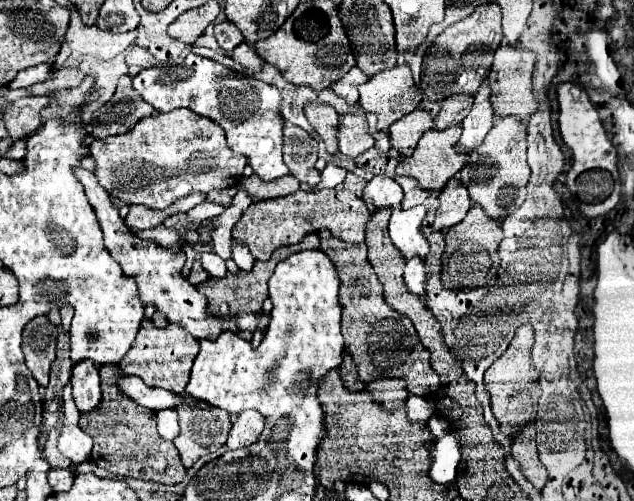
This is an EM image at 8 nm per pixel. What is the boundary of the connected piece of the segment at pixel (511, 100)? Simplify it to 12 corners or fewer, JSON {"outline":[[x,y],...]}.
{"outline":[[495,50],[489,72],[497,118],[527,122],[537,110],[535,54]]}

